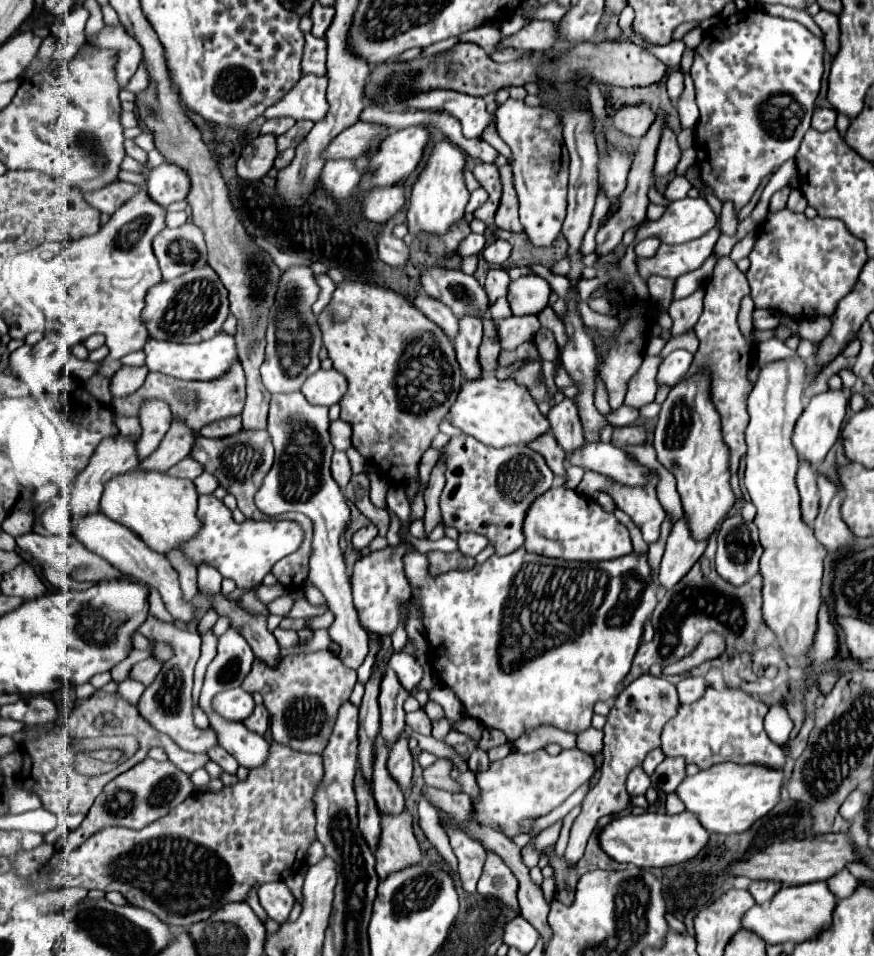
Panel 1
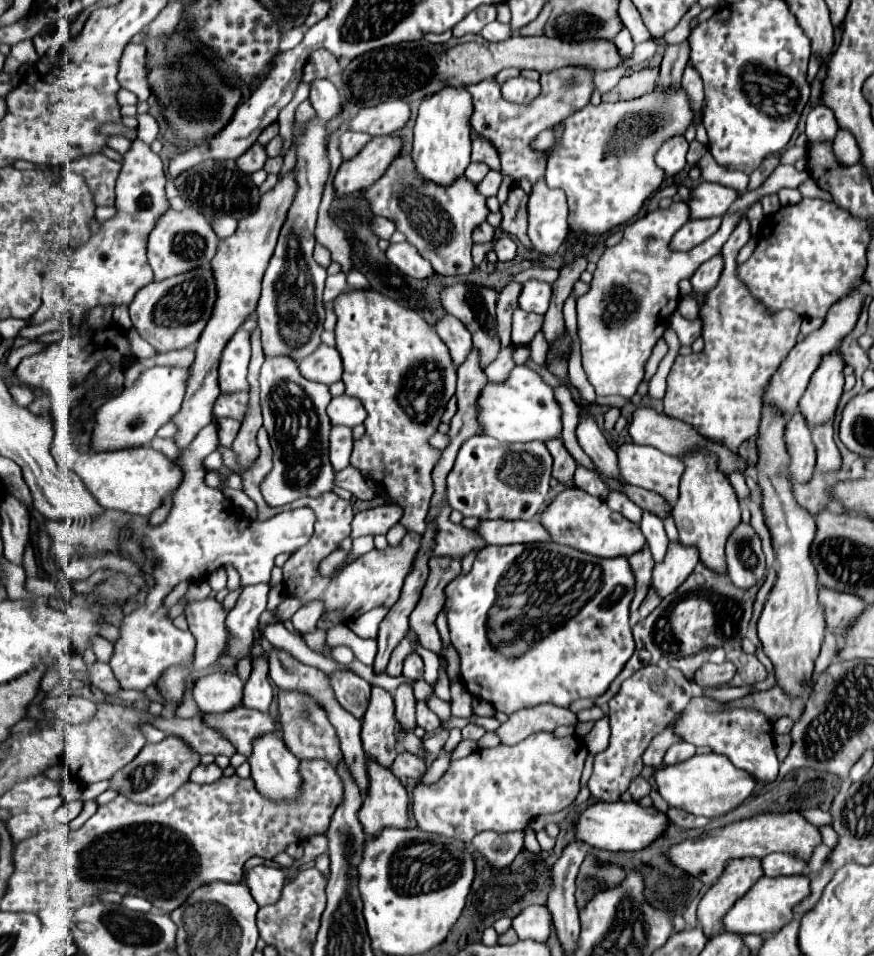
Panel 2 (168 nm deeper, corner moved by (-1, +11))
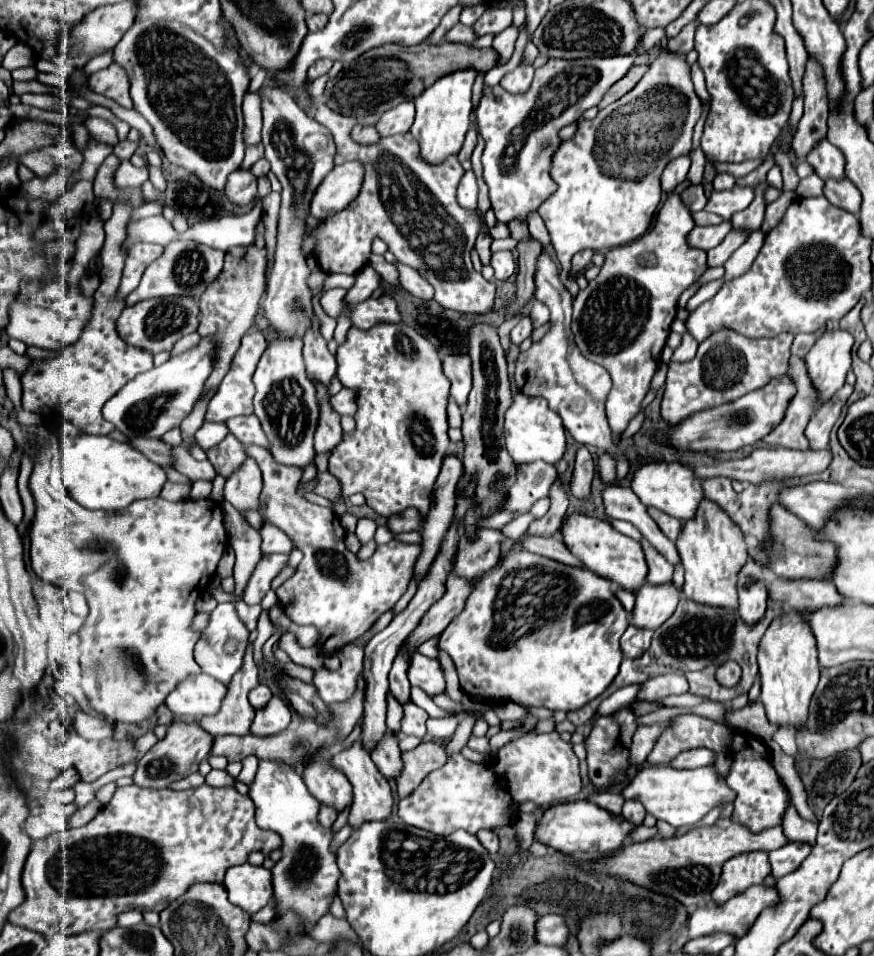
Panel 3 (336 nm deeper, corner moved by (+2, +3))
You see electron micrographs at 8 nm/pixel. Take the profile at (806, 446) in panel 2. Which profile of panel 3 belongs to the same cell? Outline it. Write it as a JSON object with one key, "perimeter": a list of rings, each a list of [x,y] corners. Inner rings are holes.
{"perimeter":[[[798,357],[790,359],[788,375],[794,379],[798,393],[792,399],[782,423],[772,433],[768,433],[768,445],[804,451],[804,449],[810,449],[808,439],[804,437],[804,429],[816,411],[816,391],[812,389],[812,383],[808,379],[806,365],[802,359]]]}

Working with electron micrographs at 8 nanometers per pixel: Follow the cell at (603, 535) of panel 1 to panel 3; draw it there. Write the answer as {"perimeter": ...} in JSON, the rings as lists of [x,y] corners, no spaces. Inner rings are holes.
{"perimeter":[[[570,513],[560,531],[562,531],[564,545],[570,549],[570,553],[576,559],[580,559],[584,563],[586,569],[618,583],[620,587],[624,587],[628,591],[638,591],[644,585],[648,567],[646,567],[640,543],[622,535],[620,531],[616,531],[608,521],[590,517],[586,513]]]}

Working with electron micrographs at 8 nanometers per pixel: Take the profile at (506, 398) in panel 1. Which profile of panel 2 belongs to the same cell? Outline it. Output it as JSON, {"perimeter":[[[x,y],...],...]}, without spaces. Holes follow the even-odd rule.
{"perimeter":[[[517,365],[505,383],[485,385],[479,397],[479,425],[497,441],[549,441],[561,437],[561,407],[555,401],[553,389],[535,371]]]}

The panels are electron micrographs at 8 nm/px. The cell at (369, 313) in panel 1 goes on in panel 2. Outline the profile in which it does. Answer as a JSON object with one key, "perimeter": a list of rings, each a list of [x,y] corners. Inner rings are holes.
{"perimeter":[[[351,289],[351,291],[345,291],[341,293],[335,301],[333,301],[333,307],[335,307],[335,313],[337,313],[337,327],[335,327],[335,339],[337,339],[337,351],[343,359],[343,383],[345,383],[345,393],[347,395],[353,395],[353,397],[359,397],[363,407],[367,409],[367,419],[365,419],[365,435],[357,441],[353,441],[353,453],[351,453],[351,465],[355,469],[361,471],[363,477],[369,477],[373,479],[375,483],[383,485],[383,489],[387,491],[387,497],[391,499],[391,503],[397,503],[397,505],[403,505],[405,509],[405,515],[403,515],[403,521],[401,525],[407,527],[409,531],[415,531],[419,535],[425,533],[425,517],[429,513],[429,501],[433,497],[433,479],[431,479],[431,471],[433,467],[437,465],[439,457],[441,457],[441,451],[431,447],[429,445],[429,437],[437,433],[437,427],[441,423],[441,415],[445,411],[445,405],[447,401],[455,395],[455,367],[451,365],[451,355],[447,353],[447,345],[443,345],[443,341],[439,339],[439,335],[435,333],[435,329],[431,325],[427,325],[427,321],[423,321],[423,317],[419,317],[419,313],[415,313],[413,309],[403,309],[399,303],[383,297],[381,293],[375,293],[375,291],[357,291],[357,289]]]}

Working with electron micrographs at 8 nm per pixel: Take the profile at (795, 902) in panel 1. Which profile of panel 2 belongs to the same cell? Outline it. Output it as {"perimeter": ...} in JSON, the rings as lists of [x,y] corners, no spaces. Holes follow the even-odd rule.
{"perimeter":[[[805,875],[761,877],[723,917],[723,929],[729,933],[775,933],[793,919],[793,907],[809,895],[809,879]]]}

